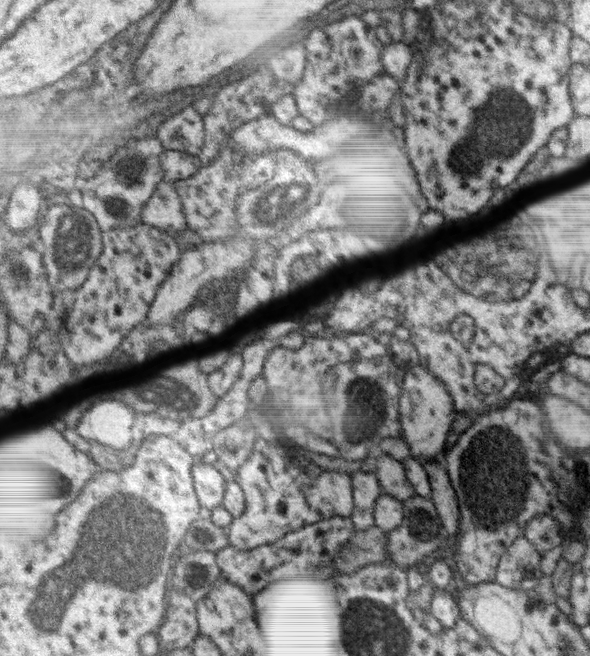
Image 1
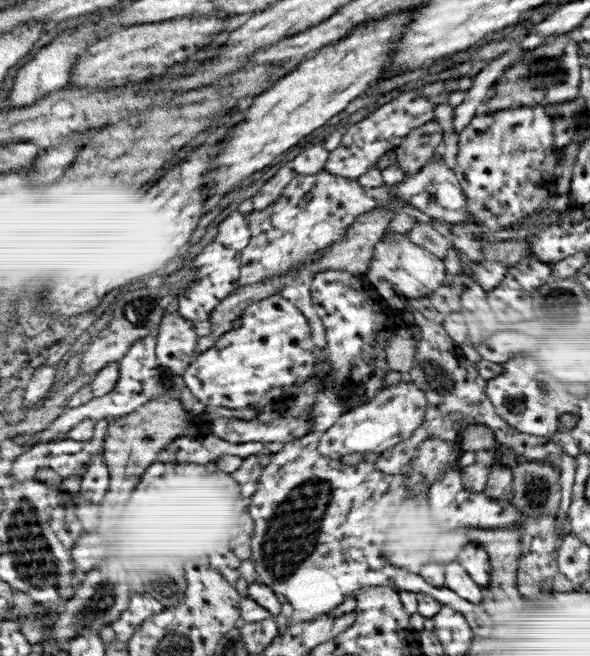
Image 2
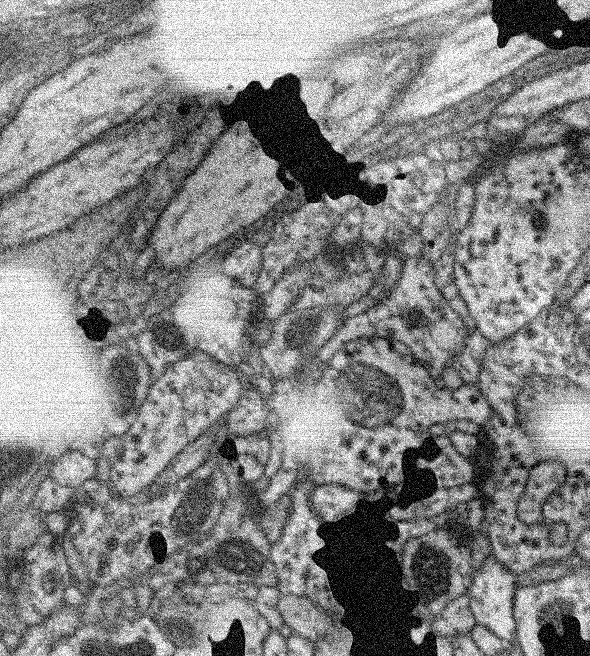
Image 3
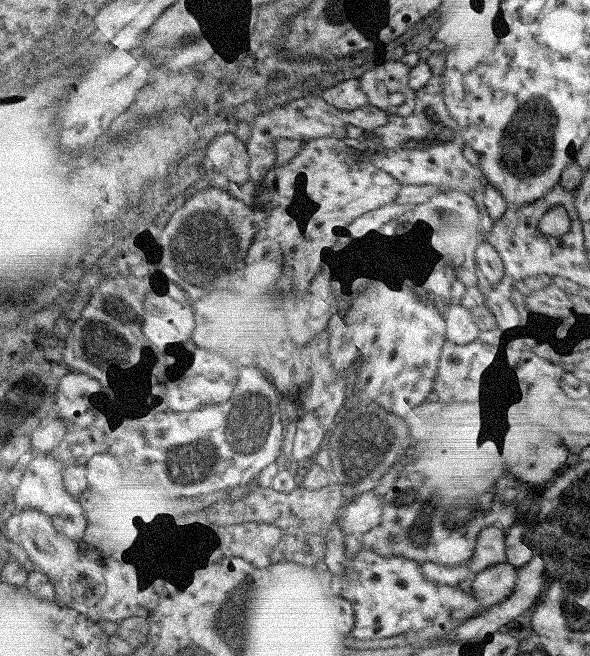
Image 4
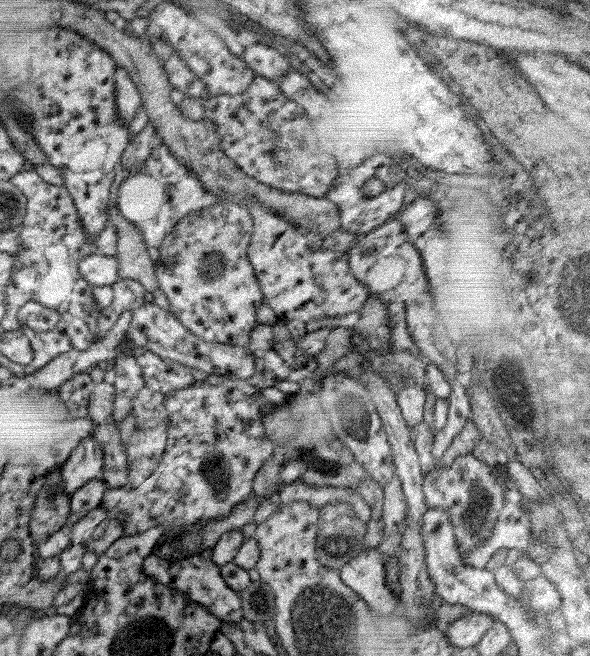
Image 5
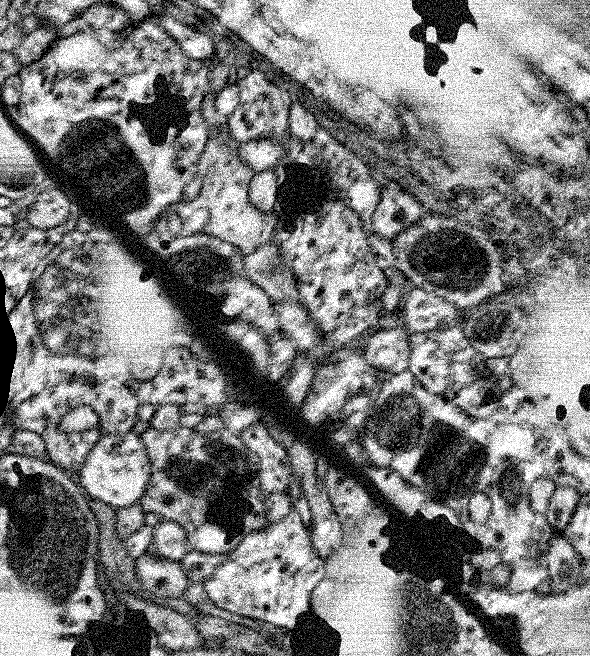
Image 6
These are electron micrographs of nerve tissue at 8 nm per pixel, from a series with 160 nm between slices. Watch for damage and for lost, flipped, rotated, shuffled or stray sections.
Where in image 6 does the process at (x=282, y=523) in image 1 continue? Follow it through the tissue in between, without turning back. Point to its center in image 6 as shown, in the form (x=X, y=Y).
(x=271, y=577)

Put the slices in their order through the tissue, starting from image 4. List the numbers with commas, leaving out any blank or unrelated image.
4, 6, 1, 3, 5, 2

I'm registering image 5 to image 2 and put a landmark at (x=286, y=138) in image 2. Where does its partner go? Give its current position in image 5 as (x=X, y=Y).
(x=306, y=51)

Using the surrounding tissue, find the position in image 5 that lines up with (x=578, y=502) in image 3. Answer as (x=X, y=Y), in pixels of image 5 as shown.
(x=9, y=344)

